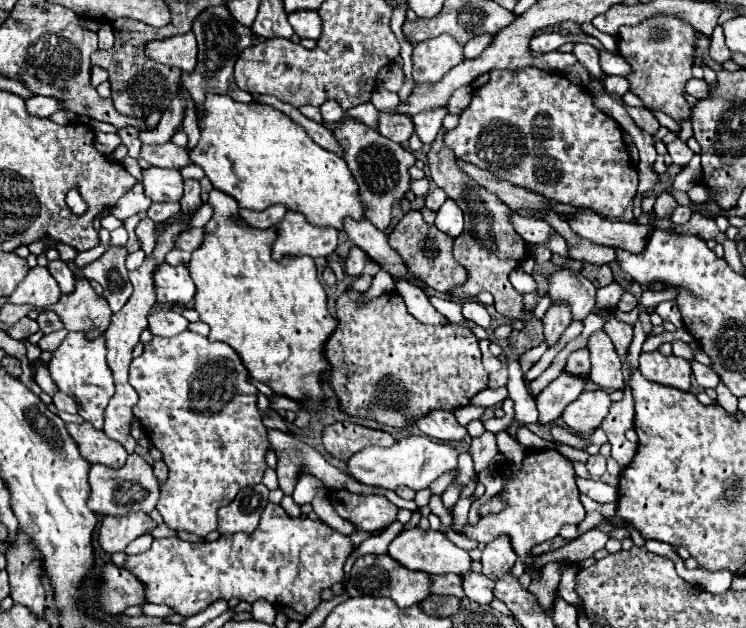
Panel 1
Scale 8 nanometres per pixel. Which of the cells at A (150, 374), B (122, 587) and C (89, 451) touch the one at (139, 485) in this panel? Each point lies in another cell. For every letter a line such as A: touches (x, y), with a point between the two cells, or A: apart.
A: touches (159, 496)
B: apart
C: touches (111, 467)

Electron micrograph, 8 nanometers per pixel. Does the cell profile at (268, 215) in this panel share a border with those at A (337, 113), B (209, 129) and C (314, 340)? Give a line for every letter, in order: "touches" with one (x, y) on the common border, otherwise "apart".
A: apart
B: touches (266, 208)
C: touches (253, 226)

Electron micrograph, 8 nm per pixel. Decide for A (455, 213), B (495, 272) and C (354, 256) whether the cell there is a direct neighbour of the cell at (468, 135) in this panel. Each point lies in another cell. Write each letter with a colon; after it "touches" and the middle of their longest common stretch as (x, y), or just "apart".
A: apart
B: touches (448, 147)
C: apart

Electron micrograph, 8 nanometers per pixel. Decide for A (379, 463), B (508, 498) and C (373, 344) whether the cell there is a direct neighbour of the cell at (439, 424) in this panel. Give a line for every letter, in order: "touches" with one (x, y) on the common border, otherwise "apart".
A: touches (436, 439)
B: apart
C: touches (431, 411)

